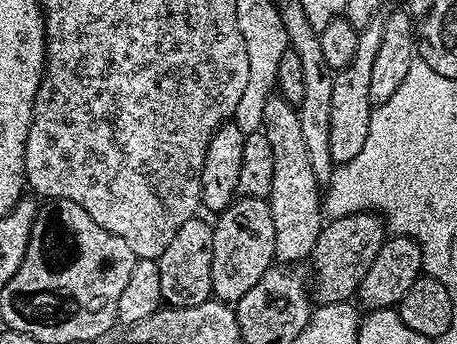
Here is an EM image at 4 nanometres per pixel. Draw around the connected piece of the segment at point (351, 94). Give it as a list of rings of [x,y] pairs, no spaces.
[[[377,18],[359,32],[357,54],[353,54],[353,58],[344,68],[335,72],[333,111],[329,114],[329,126],[331,127],[329,150],[335,164],[344,164],[357,158],[357,154],[361,154],[361,146],[365,146],[365,138],[369,138],[369,118],[373,111],[369,98],[369,81],[371,81],[373,61],[377,59],[377,50],[381,46],[383,23],[382,19]]]

